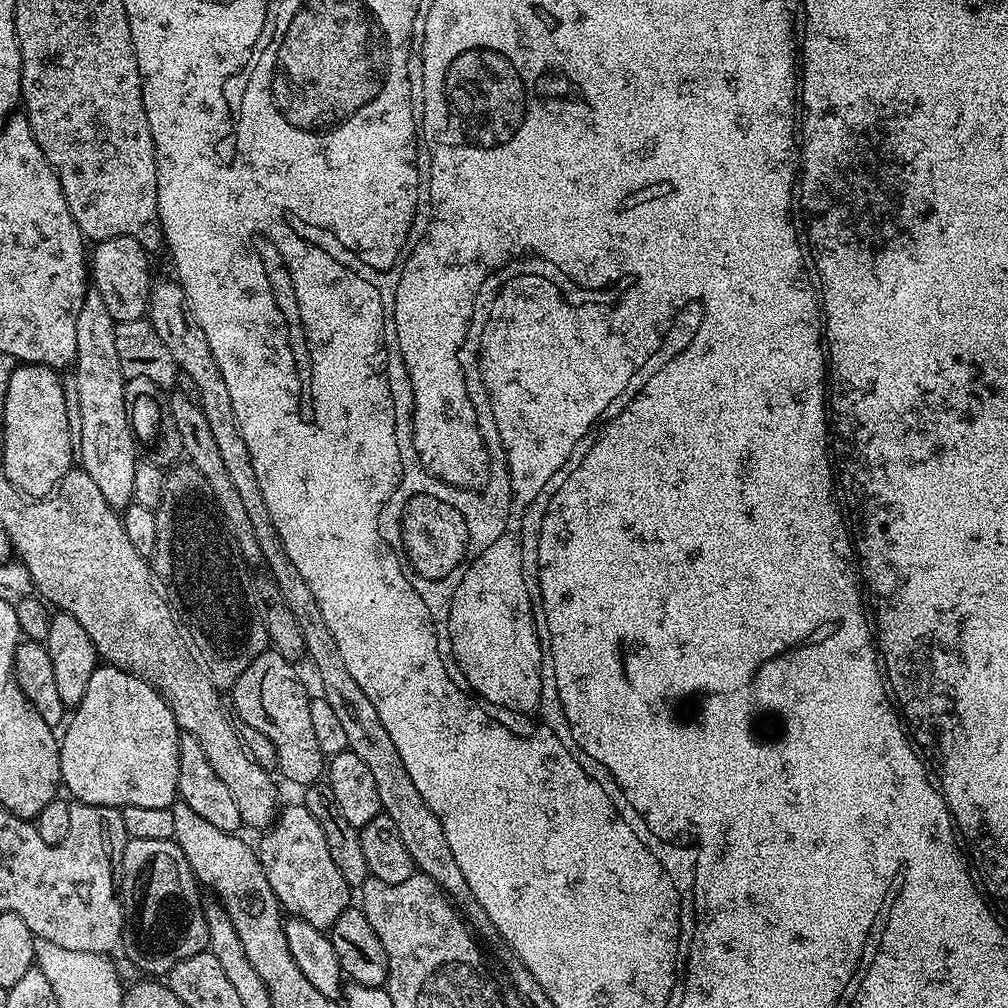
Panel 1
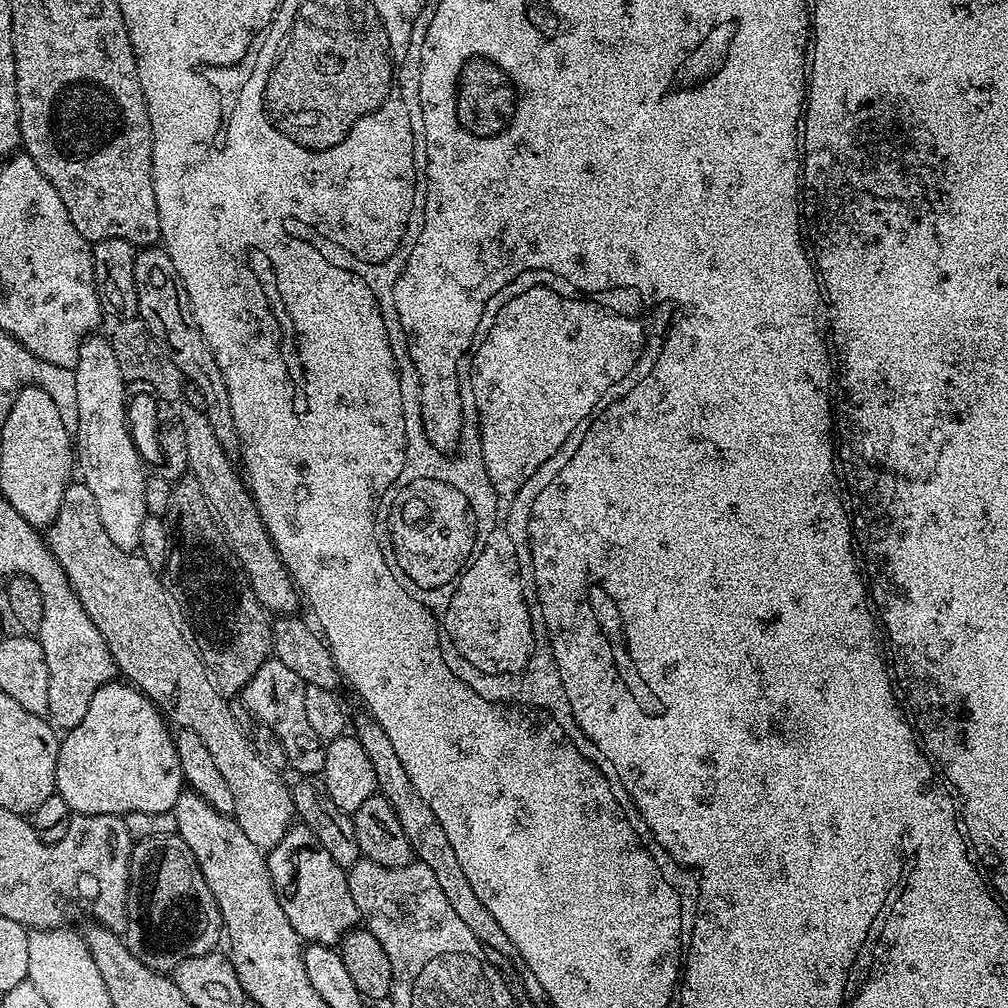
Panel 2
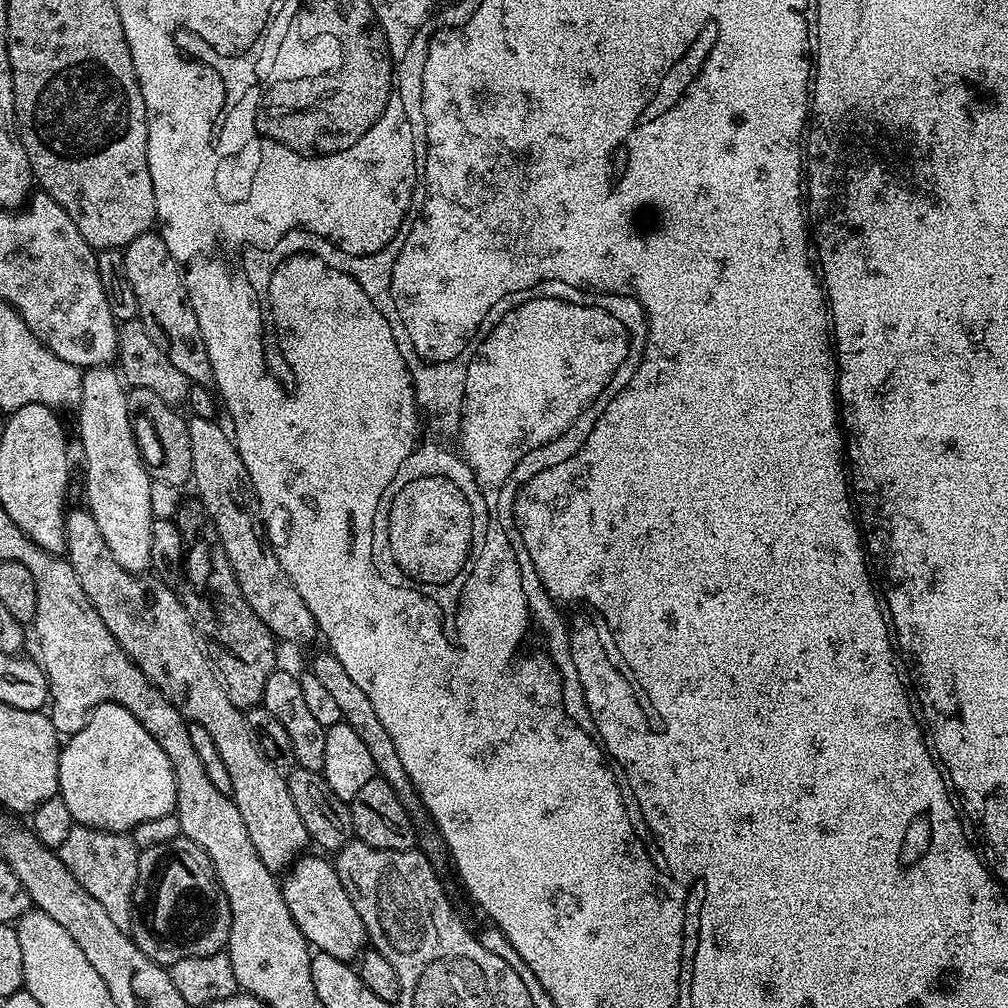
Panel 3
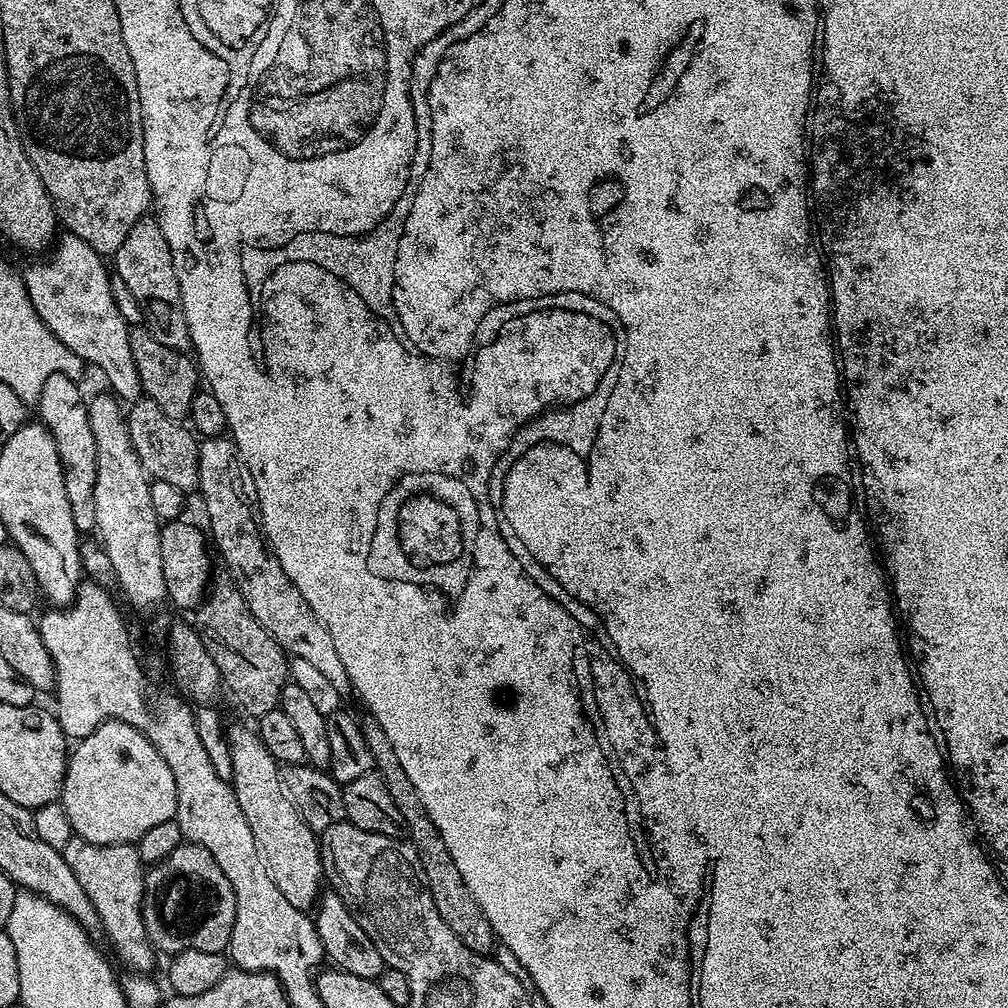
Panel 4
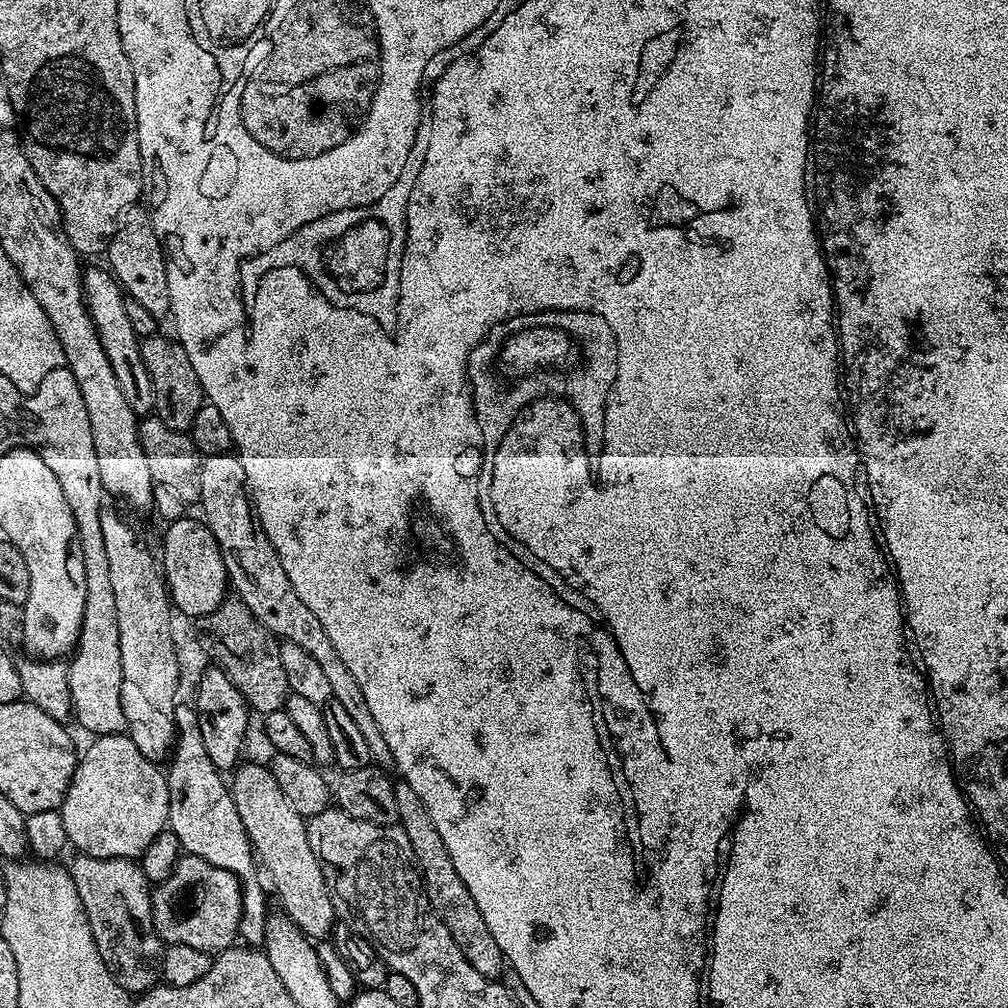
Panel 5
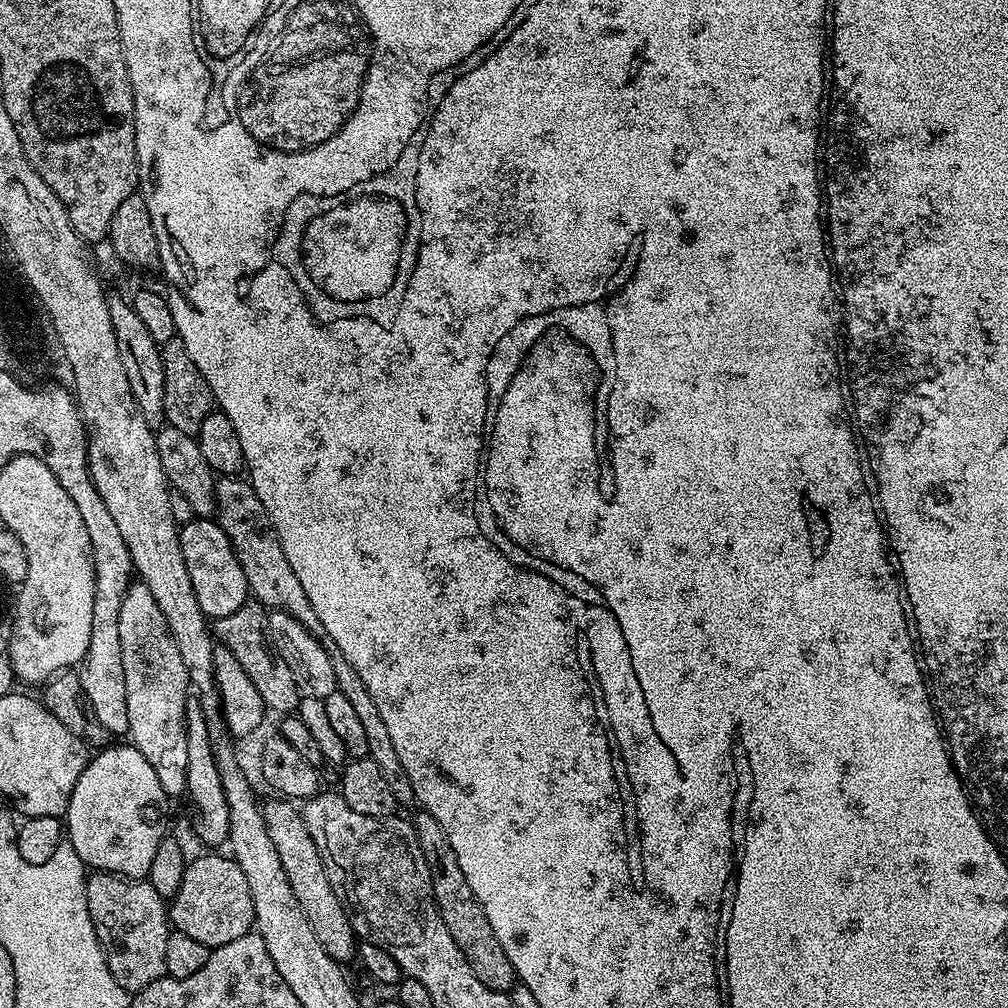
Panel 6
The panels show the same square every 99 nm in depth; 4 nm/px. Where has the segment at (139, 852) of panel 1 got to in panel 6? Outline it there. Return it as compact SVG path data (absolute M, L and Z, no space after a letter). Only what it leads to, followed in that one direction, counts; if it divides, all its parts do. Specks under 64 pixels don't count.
M224 856L189 859L188 868L182 874L182 886L178 886L178 894L170 901L171 927L202 942L209 950L226 946L226 942L234 942L234 938L242 938L253 931L256 922L246 874L242 874L235 860Z

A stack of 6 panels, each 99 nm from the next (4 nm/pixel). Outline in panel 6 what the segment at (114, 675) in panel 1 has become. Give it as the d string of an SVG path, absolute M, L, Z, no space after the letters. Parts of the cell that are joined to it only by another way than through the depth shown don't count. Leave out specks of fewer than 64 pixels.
M120 743L124 744L99 749L82 770L82 778L70 794L66 840L89 869L138 880L147 877L158 842L169 831L170 797L162 790L154 766L131 743Z

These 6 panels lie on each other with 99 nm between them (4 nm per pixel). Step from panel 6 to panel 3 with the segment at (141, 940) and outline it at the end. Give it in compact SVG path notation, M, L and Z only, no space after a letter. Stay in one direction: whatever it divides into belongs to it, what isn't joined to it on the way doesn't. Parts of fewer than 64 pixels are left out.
M76 824L70 830L70 838L62 842L58 850L60 861L82 882L82 886L110 914L114 926L131 929L134 919L132 895L138 878L138 858L141 849L137 848L131 835L123 832L103 832L97 828L88 828L85 824Z

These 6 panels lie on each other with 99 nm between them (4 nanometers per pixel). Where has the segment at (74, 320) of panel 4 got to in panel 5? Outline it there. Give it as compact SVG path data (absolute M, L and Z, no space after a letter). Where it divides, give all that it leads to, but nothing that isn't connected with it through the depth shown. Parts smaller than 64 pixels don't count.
M107 267L83 269L84 302L96 327L96 332L102 342L102 350L106 350L106 358L110 358L110 366L114 366L114 378L122 386L122 394L126 394L126 402L134 410L138 418L147 418L153 415L156 399L154 386L146 366L142 362L140 353L141 337L137 336L134 326L130 326L130 318L126 315L126 295L123 288Z

